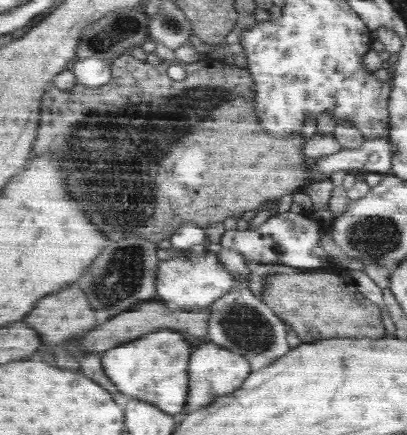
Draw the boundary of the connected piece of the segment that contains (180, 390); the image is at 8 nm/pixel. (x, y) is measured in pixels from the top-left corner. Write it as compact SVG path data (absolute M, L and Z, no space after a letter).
M169 329L153 332L103 354L105 370L123 394L153 403L178 417L189 402L192 356L191 342L185 340L181 332Z

